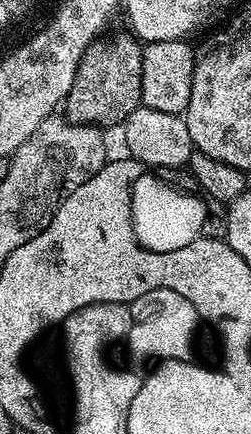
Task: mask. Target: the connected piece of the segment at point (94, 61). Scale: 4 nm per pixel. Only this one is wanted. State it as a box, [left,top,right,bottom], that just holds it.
[63,33,143,129]

